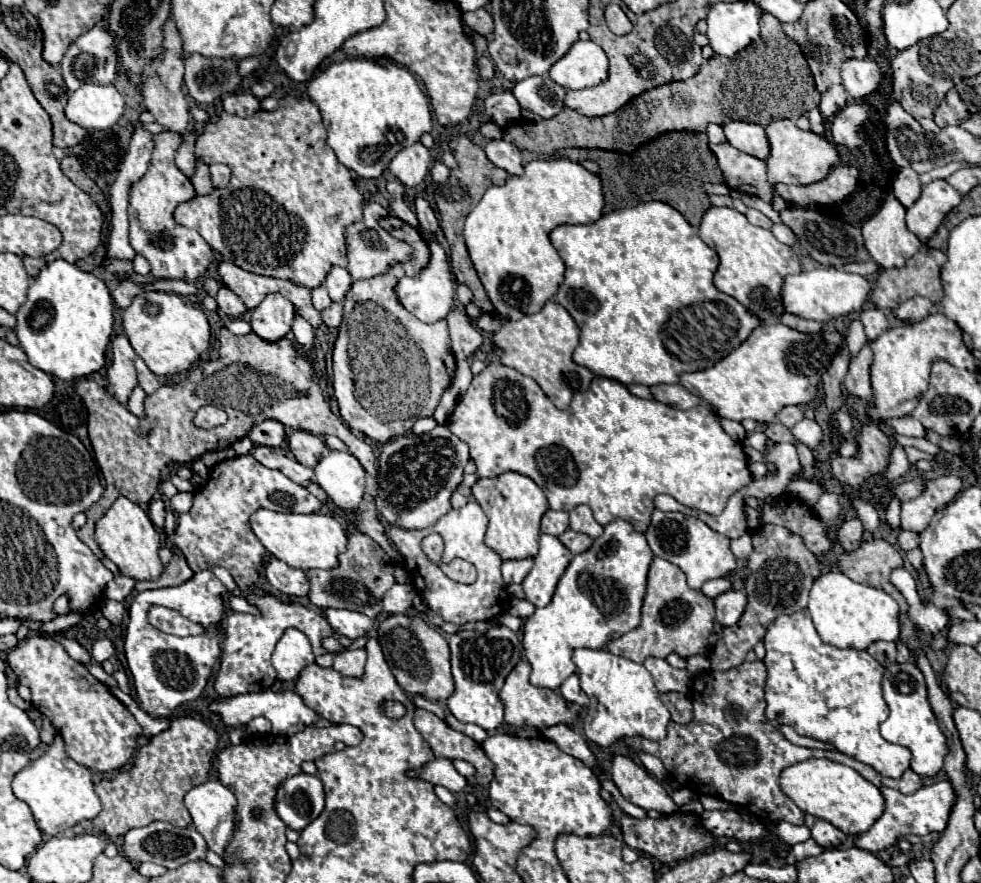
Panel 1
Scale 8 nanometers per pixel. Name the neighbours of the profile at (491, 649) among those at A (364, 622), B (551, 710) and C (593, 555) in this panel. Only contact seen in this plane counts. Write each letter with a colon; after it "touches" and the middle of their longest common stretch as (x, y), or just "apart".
A: apart
B: touches (501, 688)
C: touches (522, 645)

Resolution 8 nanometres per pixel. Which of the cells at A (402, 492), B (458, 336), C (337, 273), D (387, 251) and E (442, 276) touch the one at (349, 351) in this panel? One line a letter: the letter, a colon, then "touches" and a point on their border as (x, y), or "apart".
A: touches (394, 437)
B: touches (449, 340)
C: touches (348, 290)
D: touches (397, 262)
E: touches (400, 301)

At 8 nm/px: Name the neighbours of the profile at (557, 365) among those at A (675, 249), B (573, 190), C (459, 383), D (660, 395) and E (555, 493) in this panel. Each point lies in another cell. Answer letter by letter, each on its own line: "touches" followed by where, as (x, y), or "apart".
A: touches (578, 339)
B: touches (530, 313)
C: apart
D: apart
E: touches (542, 389)

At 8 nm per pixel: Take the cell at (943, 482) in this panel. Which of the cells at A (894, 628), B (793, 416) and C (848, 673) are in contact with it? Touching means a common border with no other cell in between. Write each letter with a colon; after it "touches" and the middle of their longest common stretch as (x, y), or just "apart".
A: apart
B: apart
C: apart

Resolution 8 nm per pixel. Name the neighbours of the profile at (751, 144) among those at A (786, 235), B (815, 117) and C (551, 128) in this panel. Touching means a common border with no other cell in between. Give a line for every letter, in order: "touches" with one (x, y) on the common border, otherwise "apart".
A: apart
B: apart
C: touches (744, 120)

